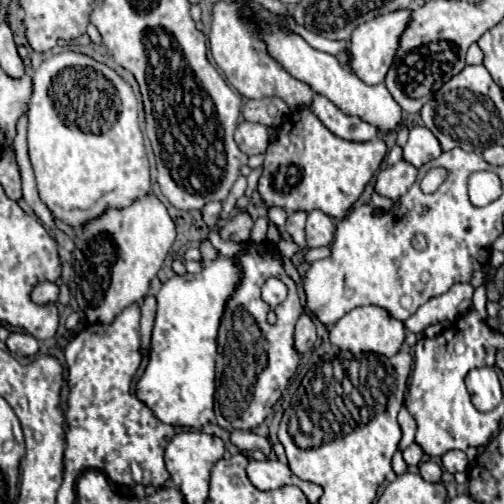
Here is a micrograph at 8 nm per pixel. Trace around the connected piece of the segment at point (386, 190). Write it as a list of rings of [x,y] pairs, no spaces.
[[[398,161],[392,167],[384,167],[376,177],[376,193],[388,199],[398,199],[416,181],[418,169],[406,161]]]

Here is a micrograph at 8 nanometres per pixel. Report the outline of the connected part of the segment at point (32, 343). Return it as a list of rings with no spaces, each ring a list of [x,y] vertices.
[[[10,333],[10,337],[6,339],[6,345],[12,355],[30,357],[30,355],[38,353],[38,341],[26,333]]]

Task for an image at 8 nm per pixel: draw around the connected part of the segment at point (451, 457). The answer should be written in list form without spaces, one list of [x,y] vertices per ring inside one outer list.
[[[448,451],[446,455],[442,455],[442,467],[448,473],[458,473],[458,471],[466,471],[468,467],[468,457],[464,451]]]

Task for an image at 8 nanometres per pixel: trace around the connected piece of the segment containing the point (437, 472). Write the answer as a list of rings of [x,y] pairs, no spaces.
[[[426,461],[426,463],[420,463],[418,467],[420,467],[420,475],[422,475],[424,481],[430,481],[430,483],[440,481],[442,469],[440,469],[440,465],[436,461]]]

